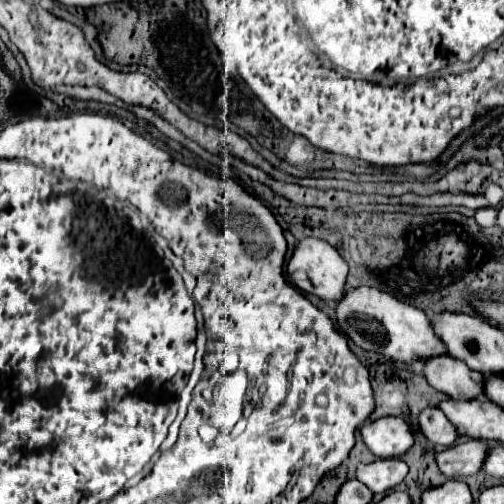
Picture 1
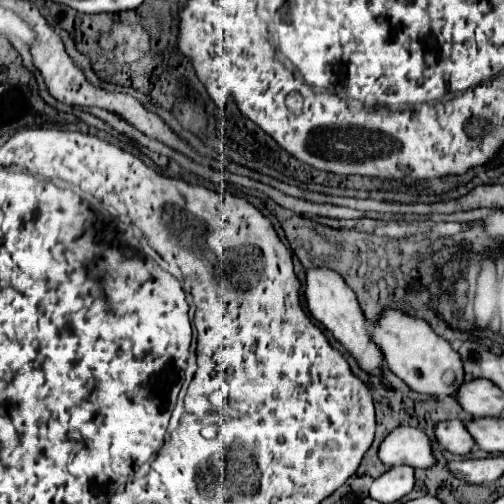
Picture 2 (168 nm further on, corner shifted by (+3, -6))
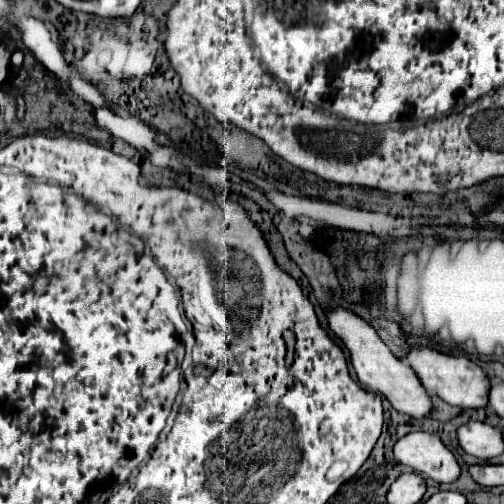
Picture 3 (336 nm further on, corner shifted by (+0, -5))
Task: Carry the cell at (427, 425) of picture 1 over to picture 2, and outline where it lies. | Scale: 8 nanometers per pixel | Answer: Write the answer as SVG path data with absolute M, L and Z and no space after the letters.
M446 420L436 426L438 442L452 454L468 454L474 446L474 438L466 430L462 420Z

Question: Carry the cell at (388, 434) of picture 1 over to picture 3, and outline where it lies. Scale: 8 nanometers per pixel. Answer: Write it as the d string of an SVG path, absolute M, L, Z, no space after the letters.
M415 431L403 435L395 443L393 455L397 463L411 467L415 473L423 473L437 483L451 483L461 471L453 453L435 433Z

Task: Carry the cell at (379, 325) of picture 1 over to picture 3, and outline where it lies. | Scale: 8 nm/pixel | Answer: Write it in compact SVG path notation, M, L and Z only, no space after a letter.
M413 345L407 353L407 363L411 365L411 369L419 377L419 381L423 381L423 387L427 389L427 393L435 393L437 397L441 397L449 405L455 405L459 409L487 405L487 393L489 393L491 383L489 383L485 371L477 363L467 359L465 355L457 357L457 355L441 353L433 347Z

